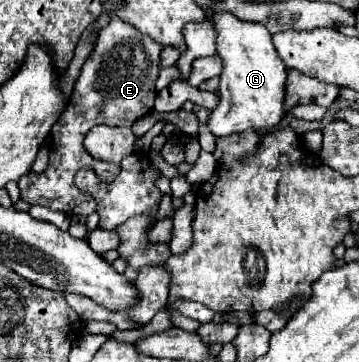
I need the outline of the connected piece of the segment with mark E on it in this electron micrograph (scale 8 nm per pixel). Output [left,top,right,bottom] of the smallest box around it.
[18,16,162,216]

